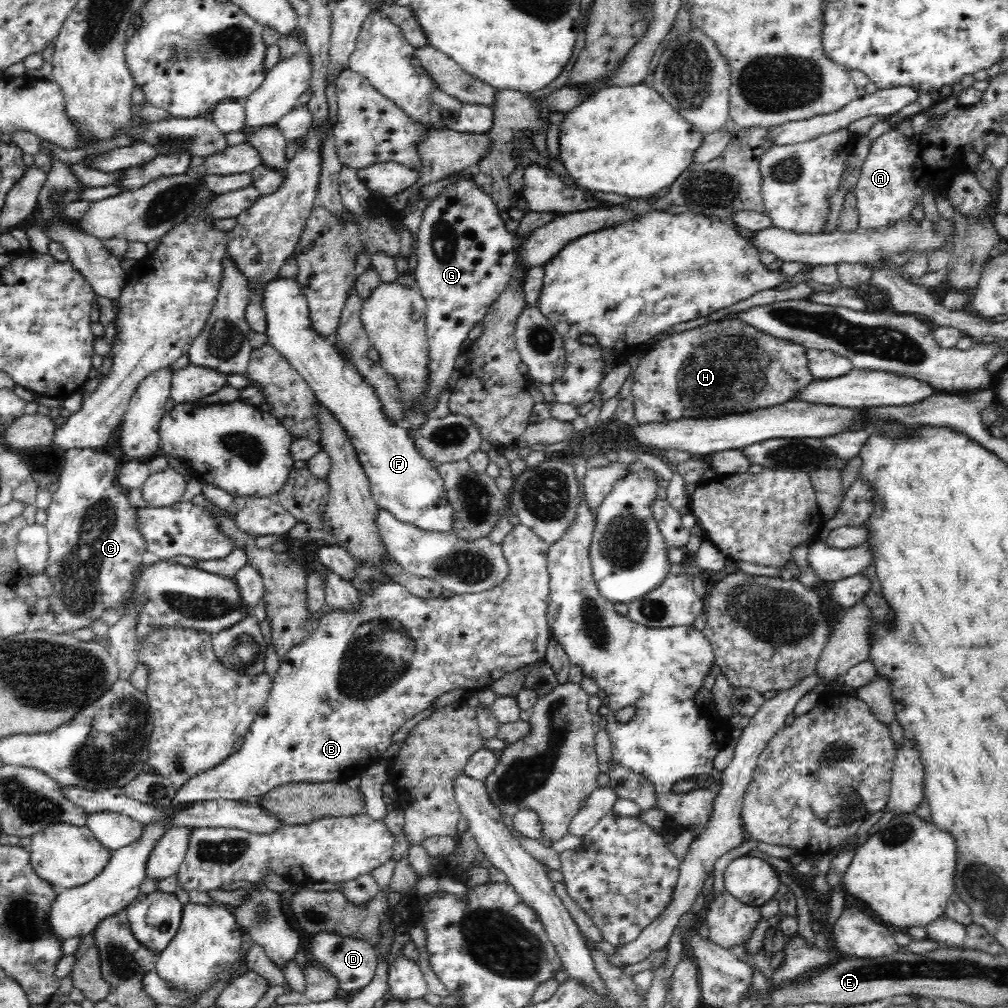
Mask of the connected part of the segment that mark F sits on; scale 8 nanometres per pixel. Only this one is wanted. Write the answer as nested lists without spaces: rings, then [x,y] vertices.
[[[277,276],[274,279],[267,282],[266,286],[262,289],[262,299],[260,302],[262,309],[264,309],[264,318],[266,321],[266,336],[267,342],[276,349],[276,352],[280,353],[280,356],[284,357],[291,365],[294,367],[294,370],[297,370],[300,373],[300,376],[308,384],[308,387],[311,388],[315,398],[320,402],[320,404],[326,406],[326,409],[336,417],[336,421],[340,422],[340,425],[344,427],[344,430],[348,432],[348,437],[352,441],[352,445],[356,448],[356,453],[358,453],[358,459],[360,460],[360,465],[364,468],[364,471],[367,474],[369,480],[369,487],[371,488],[371,495],[376,501],[376,504],[379,508],[387,508],[388,512],[396,517],[396,519],[403,521],[405,524],[416,526],[420,530],[426,532],[438,532],[438,533],[452,533],[454,528],[455,514],[452,505],[449,503],[448,497],[446,496],[444,479],[440,476],[440,473],[434,468],[430,467],[430,464],[416,451],[415,445],[412,444],[412,441],[407,436],[406,427],[397,426],[396,424],[389,424],[385,420],[384,414],[382,413],[382,405],[380,405],[380,400],[374,395],[372,386],[369,386],[364,378],[361,377],[361,374],[358,372],[358,369],[353,365],[353,363],[346,363],[338,351],[334,349],[334,345],[328,343],[327,339],[318,338],[318,335],[314,333],[312,325],[308,325],[308,305],[306,302],[306,297],[302,292],[302,287],[299,285],[299,282],[295,278],[290,277],[280,277]]]

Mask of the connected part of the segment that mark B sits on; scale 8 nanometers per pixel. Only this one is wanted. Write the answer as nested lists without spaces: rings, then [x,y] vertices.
[[[516,524],[510,530],[509,534],[504,536],[500,543],[502,555],[508,565],[508,574],[500,584],[482,590],[476,593],[457,594],[452,597],[438,598],[418,598],[404,586],[398,583],[385,582],[377,590],[369,593],[360,592],[361,609],[352,613],[344,613],[328,608],[325,615],[317,622],[315,629],[306,637],[304,642],[298,646],[292,647],[288,651],[284,662],[280,664],[280,670],[274,678],[270,694],[266,704],[256,715],[250,730],[243,736],[244,743],[237,752],[232,753],[226,760],[223,760],[218,766],[200,773],[197,777],[191,778],[180,790],[175,791],[175,797],[172,799],[171,806],[180,808],[188,802],[196,800],[218,800],[224,799],[237,801],[244,796],[260,796],[266,794],[268,790],[296,782],[337,782],[345,783],[350,778],[356,778],[363,772],[366,772],[373,764],[381,758],[382,754],[392,746],[394,741],[392,735],[404,726],[408,720],[414,718],[416,714],[434,706],[435,702],[446,692],[463,689],[464,691],[482,691],[491,688],[494,682],[498,681],[504,675],[514,670],[526,667],[532,663],[543,660],[547,653],[550,635],[548,634],[548,625],[545,617],[549,602],[549,572],[547,569],[548,544],[534,535],[534,532],[523,526]]]

